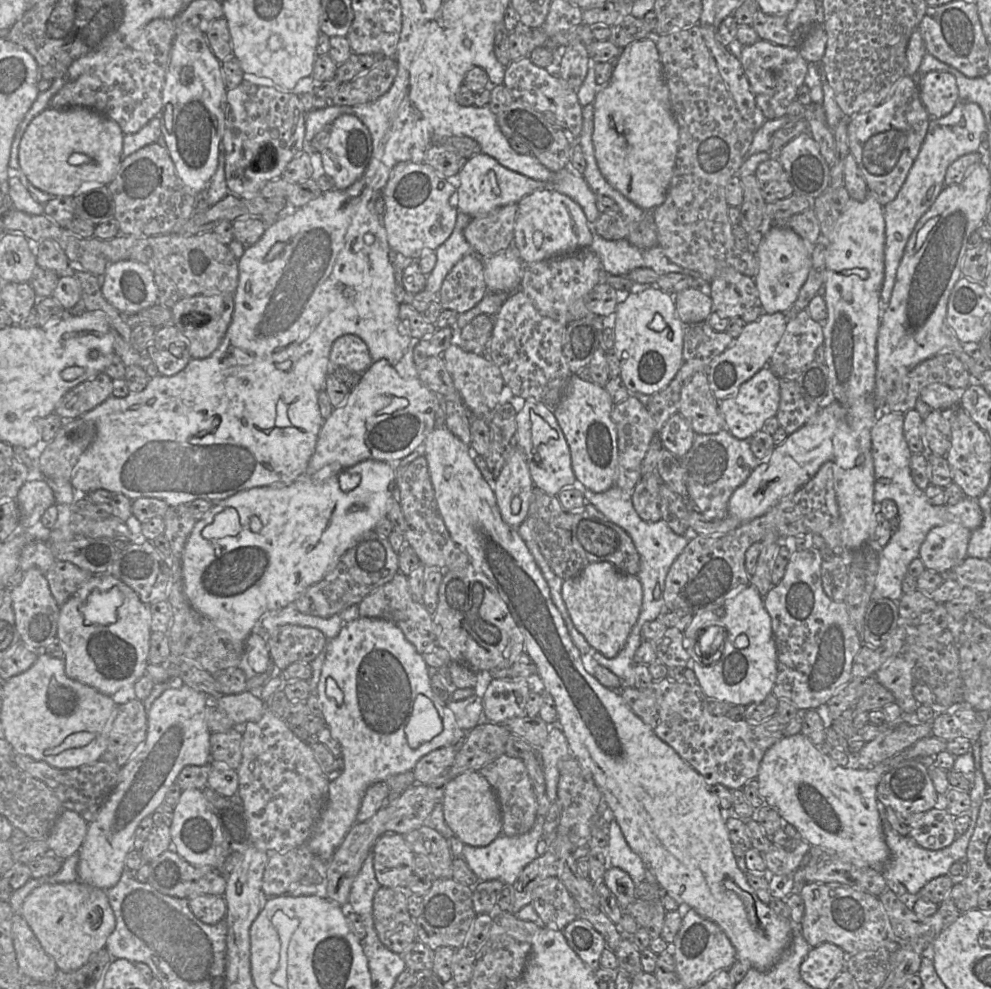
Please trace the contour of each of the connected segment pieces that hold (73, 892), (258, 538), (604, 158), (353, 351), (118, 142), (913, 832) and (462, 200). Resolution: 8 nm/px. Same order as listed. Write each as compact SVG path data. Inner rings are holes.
M80 881L45 883L35 888L25 899L19 914L53 958L59 971L72 972L106 946L116 926L116 919L105 890Z
M368 459L340 470L321 483L314 481L311 477L300 477L293 483L286 484L285 486L254 487L220 501L209 511L206 518L196 521L184 546L181 557L181 569L185 595L189 603L193 608L209 618L218 629L228 633L235 640L246 643L250 634L254 633L253 629L260 619L272 611L277 611L293 604L309 586L321 581L336 567L342 555L361 534L374 530L377 523L386 517L387 502L394 496L393 481L395 475L396 470L391 463ZM342 472L358 474L360 476L360 483L349 492L344 492L340 489L339 478Z
M655 36L647 37L630 43L629 45L621 49L621 52L615 61L610 62L613 63L612 76L605 86L601 86L600 88L598 88L593 102L594 127L592 133L592 141L596 162L601 174L613 188L618 190L628 200L630 200L641 209L646 211L652 211L654 208L660 206L666 199L674 172L679 145L679 127L672 112L669 89L663 75L660 56L655 44Z
M353 334L342 335L333 342L329 361L331 369L346 366L354 373L365 372L373 363L366 343Z
M74 106L45 108L32 119L19 144L19 165L29 182L53 196L74 196L83 187L108 185L122 161L123 136L120 126L89 108Z
M938 808L911 815L907 819L908 836L925 849L943 849L957 837L954 818L947 810Z
M482 152L468 158L458 172L458 176L460 186L456 190L456 208L471 217L488 214L507 204L518 203L535 190L552 189L548 183L507 169Z

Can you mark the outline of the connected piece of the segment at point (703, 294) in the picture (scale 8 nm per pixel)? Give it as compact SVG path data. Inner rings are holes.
M685 289L674 295L677 316L684 324L706 322L713 311L707 290Z

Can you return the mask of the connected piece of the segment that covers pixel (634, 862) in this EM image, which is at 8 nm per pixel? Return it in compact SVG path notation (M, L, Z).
M603 797L598 813L609 823L609 866L625 871L633 880L634 885L645 881L645 864L641 857L629 847L612 809Z

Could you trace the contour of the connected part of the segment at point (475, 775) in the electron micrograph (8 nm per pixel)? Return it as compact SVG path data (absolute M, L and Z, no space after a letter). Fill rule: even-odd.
M466 771L454 777L445 790L444 820L464 844L485 847L501 833L501 809L492 786L479 771Z

